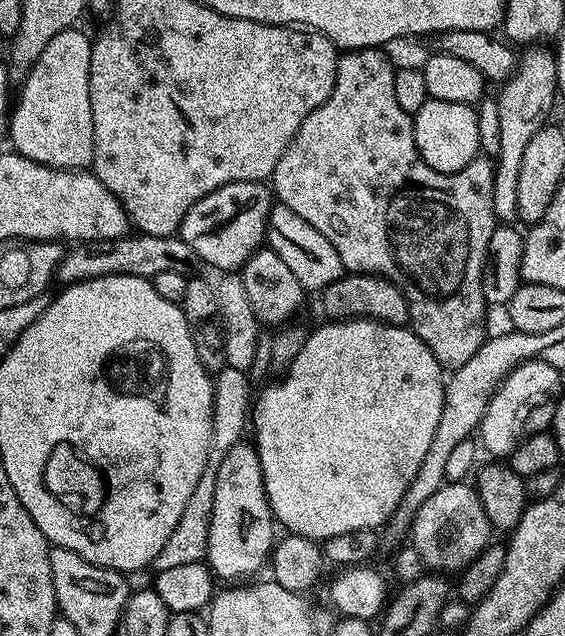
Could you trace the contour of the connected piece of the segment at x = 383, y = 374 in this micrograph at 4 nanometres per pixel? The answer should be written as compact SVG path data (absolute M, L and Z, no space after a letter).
M330 320L325 323L307 335L299 354L281 373L282 381L279 384L268 385L259 396L257 393L252 404L252 443L258 449L260 470L264 470L264 490L270 503L270 511L273 512L275 521L281 527L282 524L286 527L287 533L309 540L336 538L340 534L348 534L360 528L378 530L383 527L384 522L389 521L390 513L396 510L407 483L413 480L414 472L420 470L422 456L428 454L430 434L436 430L438 414L445 402L447 383L444 379L444 369L436 362L432 350L428 350L428 346L424 346L421 338L409 327L382 324L379 320Z

